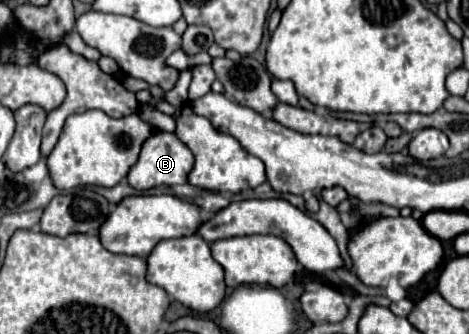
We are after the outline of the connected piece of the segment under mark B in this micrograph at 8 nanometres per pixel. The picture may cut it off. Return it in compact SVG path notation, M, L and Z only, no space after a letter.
M158 131L142 143L140 159L130 169L126 179L138 191L146 191L146 189L152 189L152 187L158 187L158 185L178 185L178 183L186 183L186 177L188 177L192 165L194 165L192 151L174 133Z

